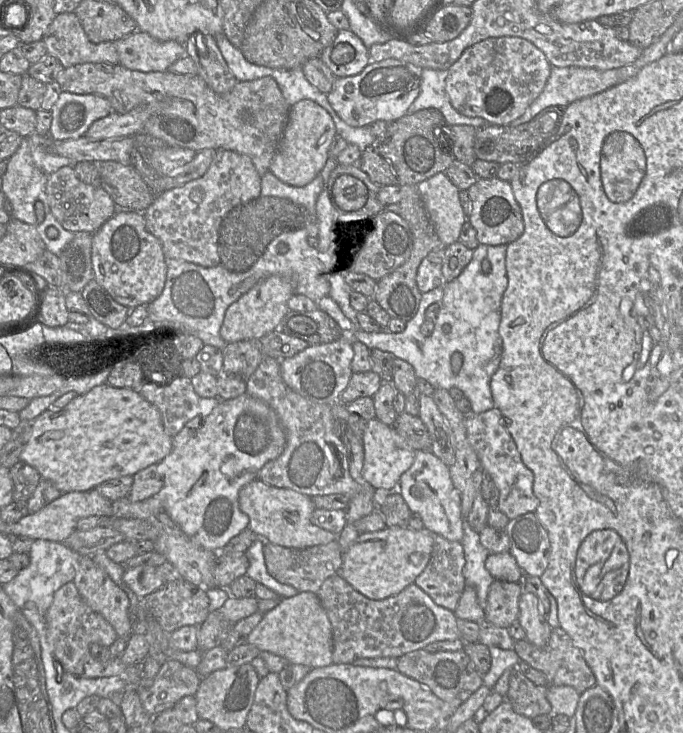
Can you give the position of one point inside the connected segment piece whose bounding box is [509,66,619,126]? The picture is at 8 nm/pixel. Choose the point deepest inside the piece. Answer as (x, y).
(565, 85)

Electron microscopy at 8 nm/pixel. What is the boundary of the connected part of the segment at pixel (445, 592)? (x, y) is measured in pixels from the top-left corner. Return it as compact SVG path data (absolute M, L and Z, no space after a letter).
M434 532L431 537L433 549L430 559L425 569L416 577L415 584L437 605L454 612L466 587L462 543L449 541Z

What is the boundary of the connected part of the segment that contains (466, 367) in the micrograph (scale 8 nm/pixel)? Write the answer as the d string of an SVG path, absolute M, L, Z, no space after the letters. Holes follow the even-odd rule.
M362 220L362 224L344 224L347 226L355 226L355 230L359 230L357 239L343 239L338 231L338 240L335 242L335 251L331 252L334 263L331 271L326 277L331 285L329 295L340 307L343 314L351 320L355 326L355 332L349 334L353 341L364 343L369 349L379 349L392 353L396 358L400 358L411 364L415 370L418 379L429 382L435 389L450 390L451 388L460 389L471 403L472 414L480 414L495 407L492 397L490 381L492 376L498 370L502 356L502 338L499 333L501 320L501 305L504 293L508 286L508 277L506 270L506 250L507 245L490 246L479 244L473 251L473 257L469 264L463 269L460 275L451 282L444 283L429 292L423 293L416 315L406 322L405 330L401 333L392 333L388 330L382 330L375 333L367 333L360 328L357 320L358 312L350 305L351 288L345 281L345 272L348 271L347 258L348 255L355 257L355 244L359 242L363 225L371 223L371 220ZM486 257L491 263L491 271L486 274L482 271L481 263ZM441 302L441 308L435 320L434 330L430 336L423 336L420 328L425 321L426 309L433 303Z

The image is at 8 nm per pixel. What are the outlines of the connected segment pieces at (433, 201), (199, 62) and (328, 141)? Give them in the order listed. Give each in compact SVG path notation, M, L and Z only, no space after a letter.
M437 173L429 179L420 182L418 184L418 192L442 244L449 246L459 241L461 228L466 222L466 217L460 204L459 189L451 182L446 173Z
M195 32L186 43L186 55L191 57L208 86L217 94L232 90L238 82L229 69L214 36Z
M303 99L290 107L287 124L269 171L285 184L303 187L317 177L329 158L329 148L337 134L330 114L316 102Z

